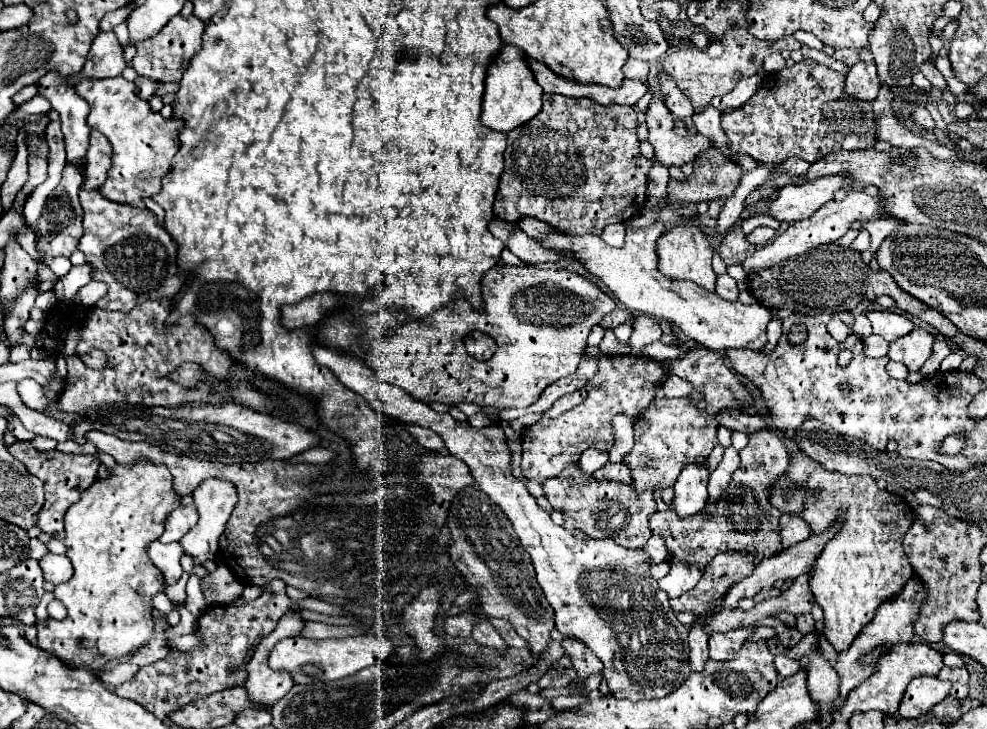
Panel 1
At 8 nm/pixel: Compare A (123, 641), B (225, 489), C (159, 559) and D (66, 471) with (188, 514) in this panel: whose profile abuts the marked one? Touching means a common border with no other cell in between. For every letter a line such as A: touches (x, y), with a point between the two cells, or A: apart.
A: touches (166, 519)
B: touches (196, 523)
C: touches (168, 542)
D: apart

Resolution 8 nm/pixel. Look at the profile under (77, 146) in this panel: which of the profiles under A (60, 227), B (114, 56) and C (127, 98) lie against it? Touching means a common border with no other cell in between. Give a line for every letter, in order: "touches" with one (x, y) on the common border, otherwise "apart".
A: touches (76, 166)
B: touches (69, 82)
C: touches (87, 103)

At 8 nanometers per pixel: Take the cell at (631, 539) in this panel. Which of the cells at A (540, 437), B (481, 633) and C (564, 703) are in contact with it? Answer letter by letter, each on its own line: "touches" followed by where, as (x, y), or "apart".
A: touches (561, 471)
B: apart
C: apart

